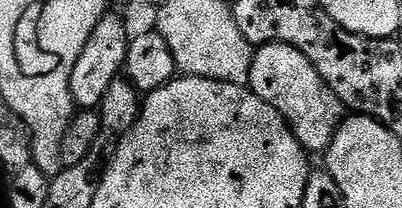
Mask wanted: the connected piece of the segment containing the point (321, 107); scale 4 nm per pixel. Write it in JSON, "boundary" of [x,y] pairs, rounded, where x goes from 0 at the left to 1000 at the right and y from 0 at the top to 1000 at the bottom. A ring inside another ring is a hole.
{"boundary":[[[682,202],[634,240],[619,428],[649,462],[659,500],[689,519],[694,553],[719,596],[729,654],[766,731],[811,726],[858,563],[853,486],[826,442],[818,404],[808,404],[808,385],[799,385],[789,327],[779,327],[779,308],[769,308],[769,288],[759,288],[759,269],[719,212]]]}

